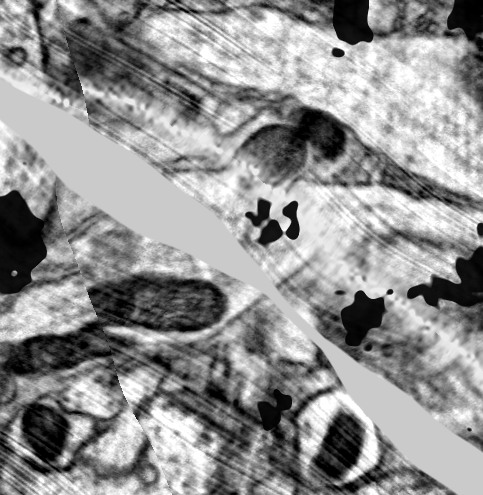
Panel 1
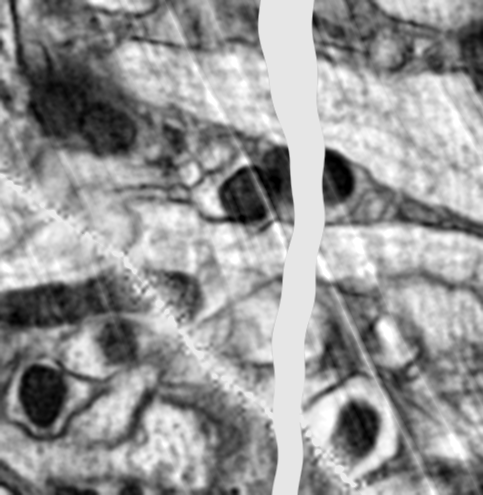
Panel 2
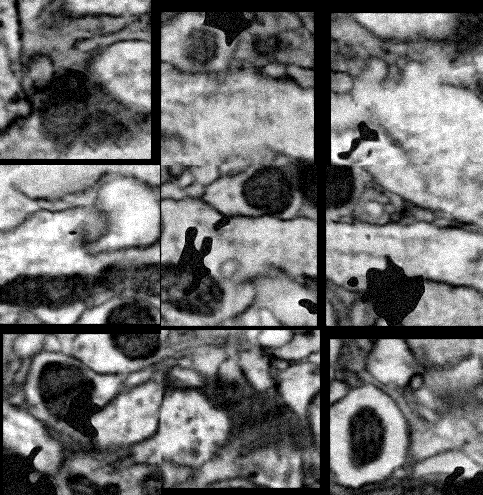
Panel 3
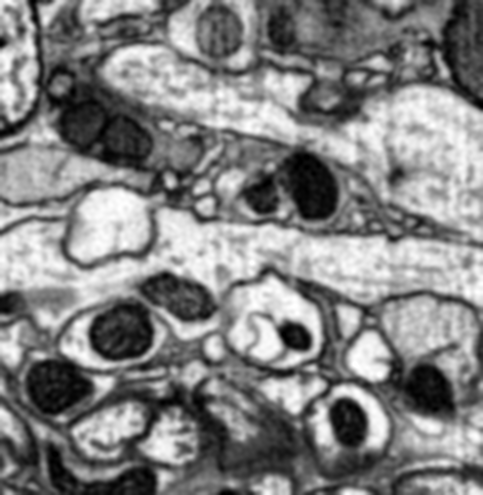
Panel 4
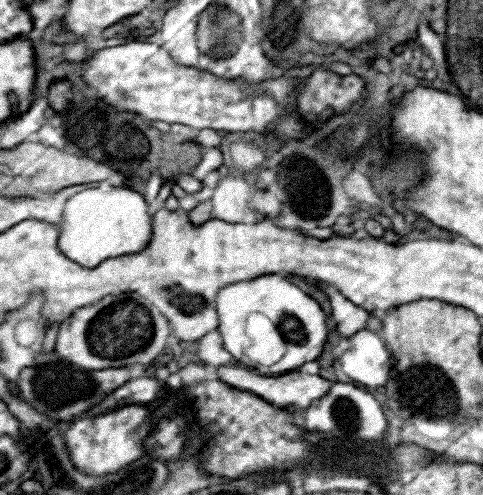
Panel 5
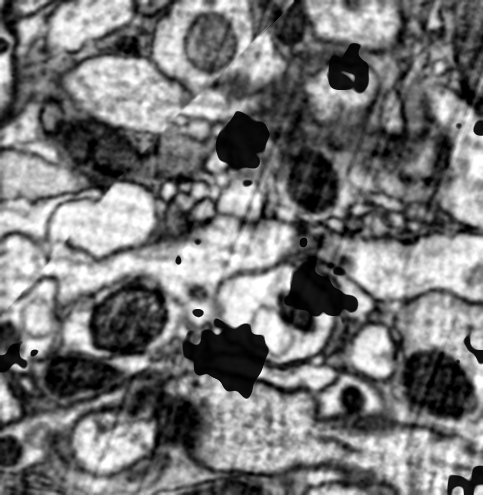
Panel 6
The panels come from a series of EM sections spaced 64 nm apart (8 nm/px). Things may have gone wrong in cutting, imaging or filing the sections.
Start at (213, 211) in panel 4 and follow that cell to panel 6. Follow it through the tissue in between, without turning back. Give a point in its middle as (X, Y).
(204, 211)

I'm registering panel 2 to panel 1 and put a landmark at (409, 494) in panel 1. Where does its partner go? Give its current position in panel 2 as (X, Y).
(431, 481)

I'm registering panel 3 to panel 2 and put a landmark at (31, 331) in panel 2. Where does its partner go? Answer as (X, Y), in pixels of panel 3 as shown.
(43, 316)

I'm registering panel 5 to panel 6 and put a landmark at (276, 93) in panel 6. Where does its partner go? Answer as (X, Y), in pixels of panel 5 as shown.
(267, 103)

